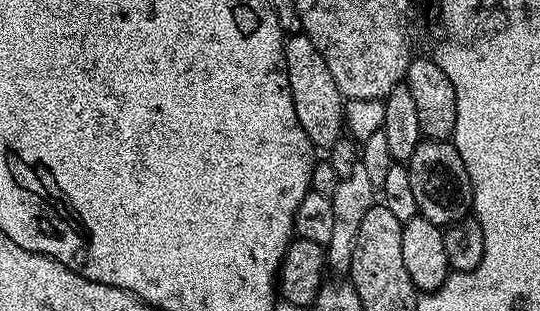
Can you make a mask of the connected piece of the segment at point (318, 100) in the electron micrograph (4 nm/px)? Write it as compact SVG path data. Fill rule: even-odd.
M300 33L290 36L283 44L283 52L293 93L293 105L297 109L297 121L301 121L301 129L305 129L309 141L316 149L330 149L345 135L345 100L337 89L337 81L333 81L333 73L329 73L325 57L308 35Z

